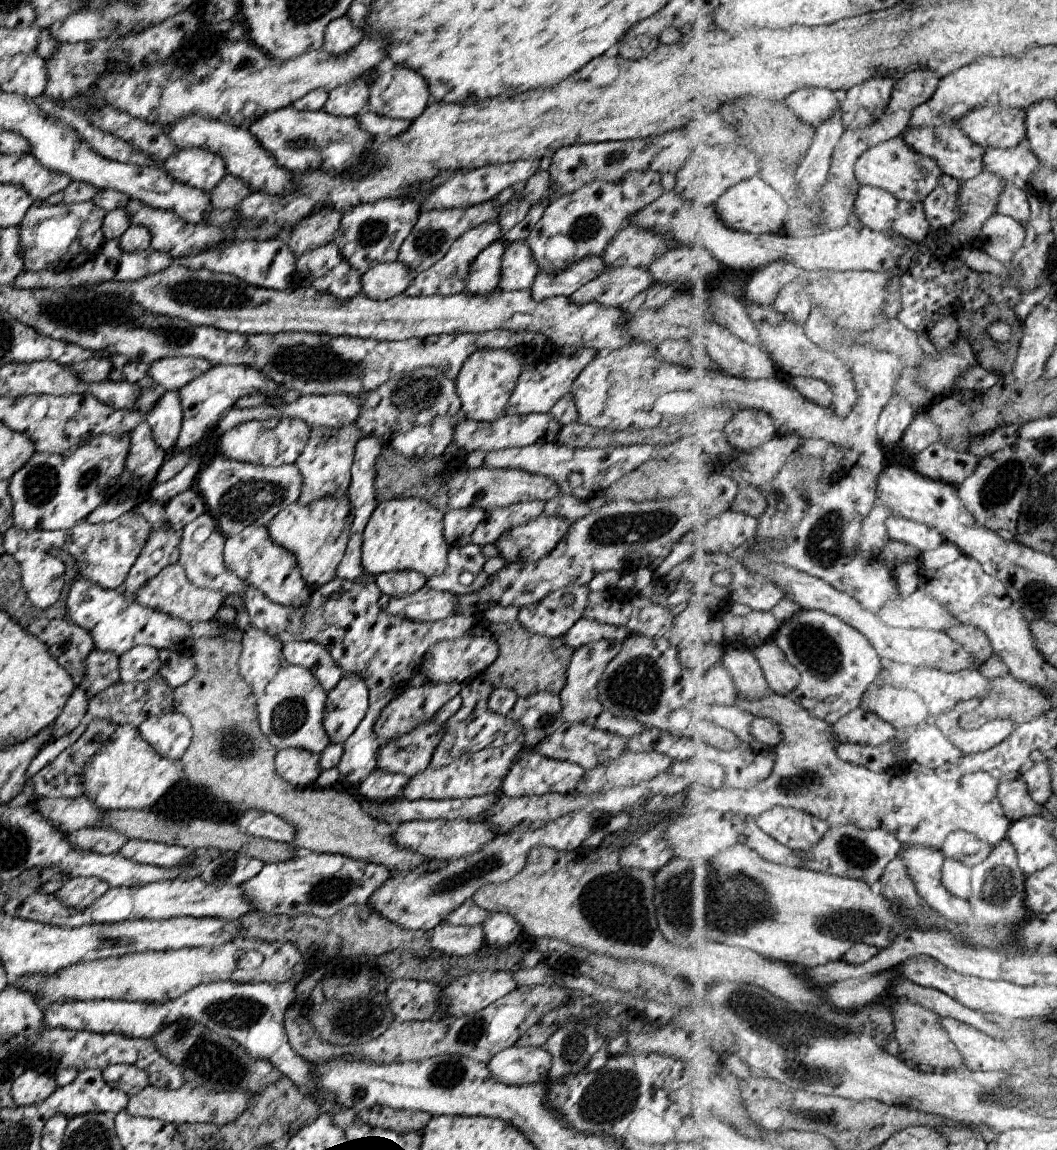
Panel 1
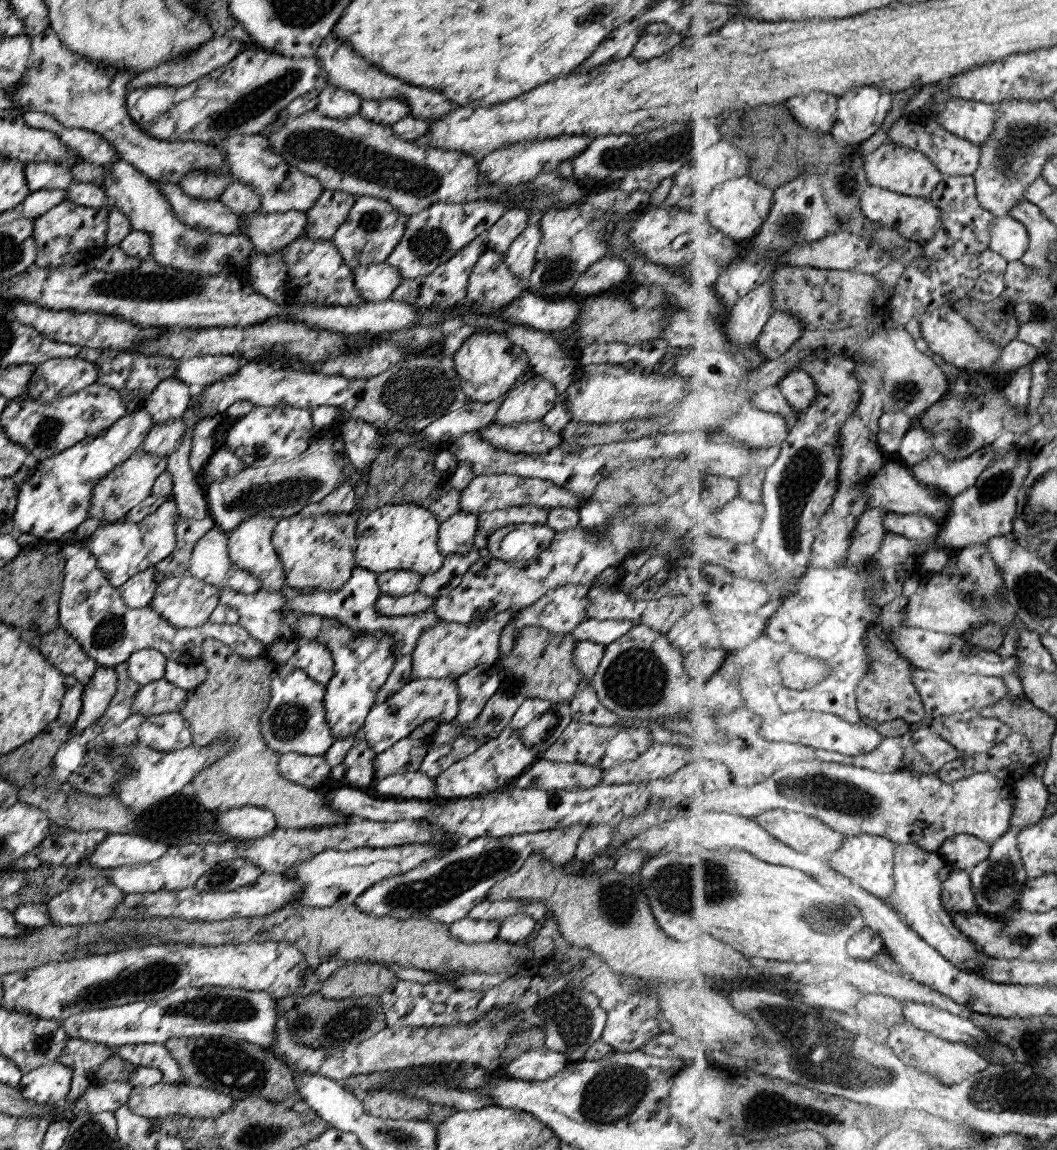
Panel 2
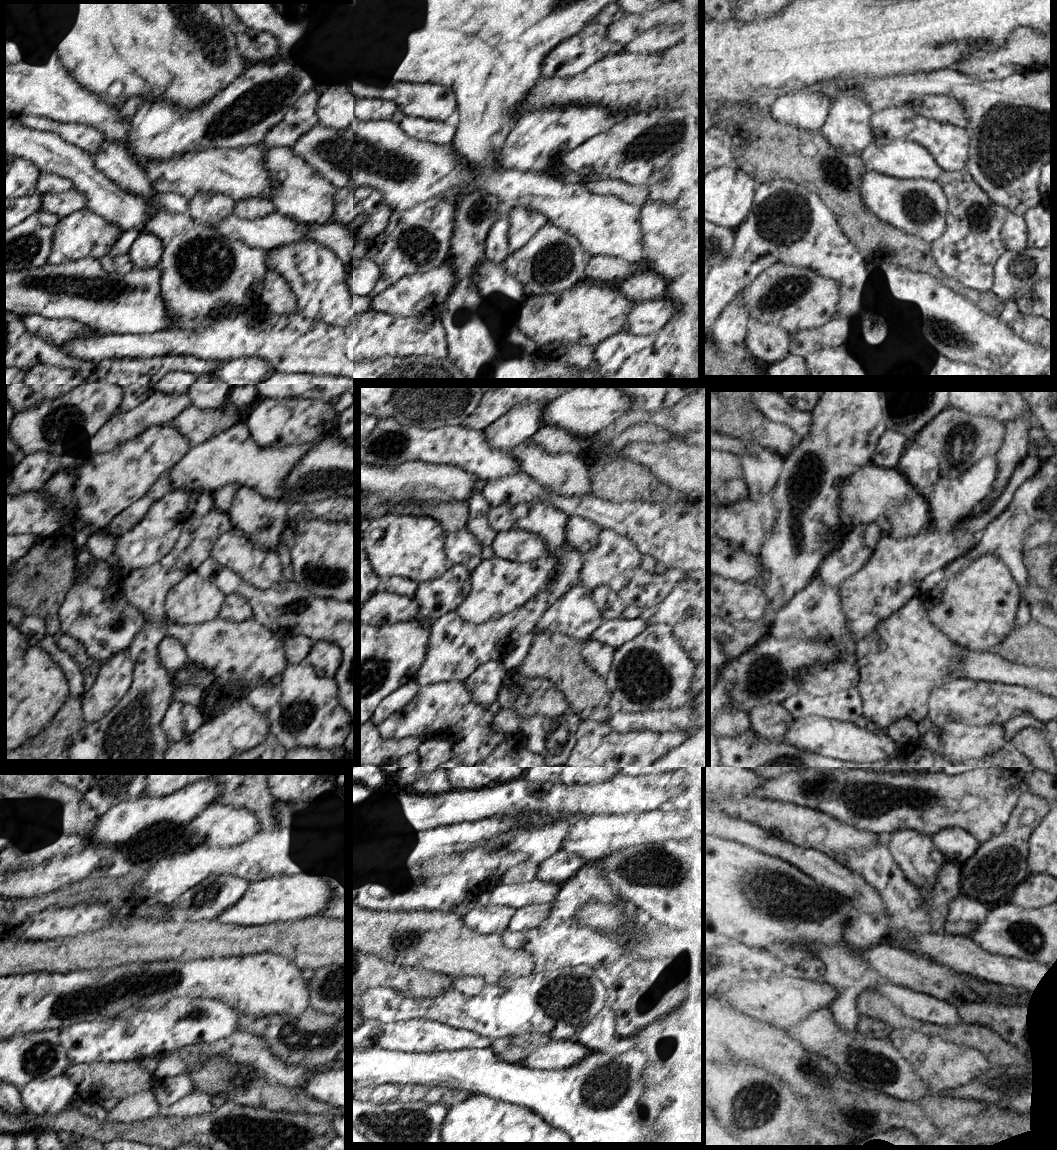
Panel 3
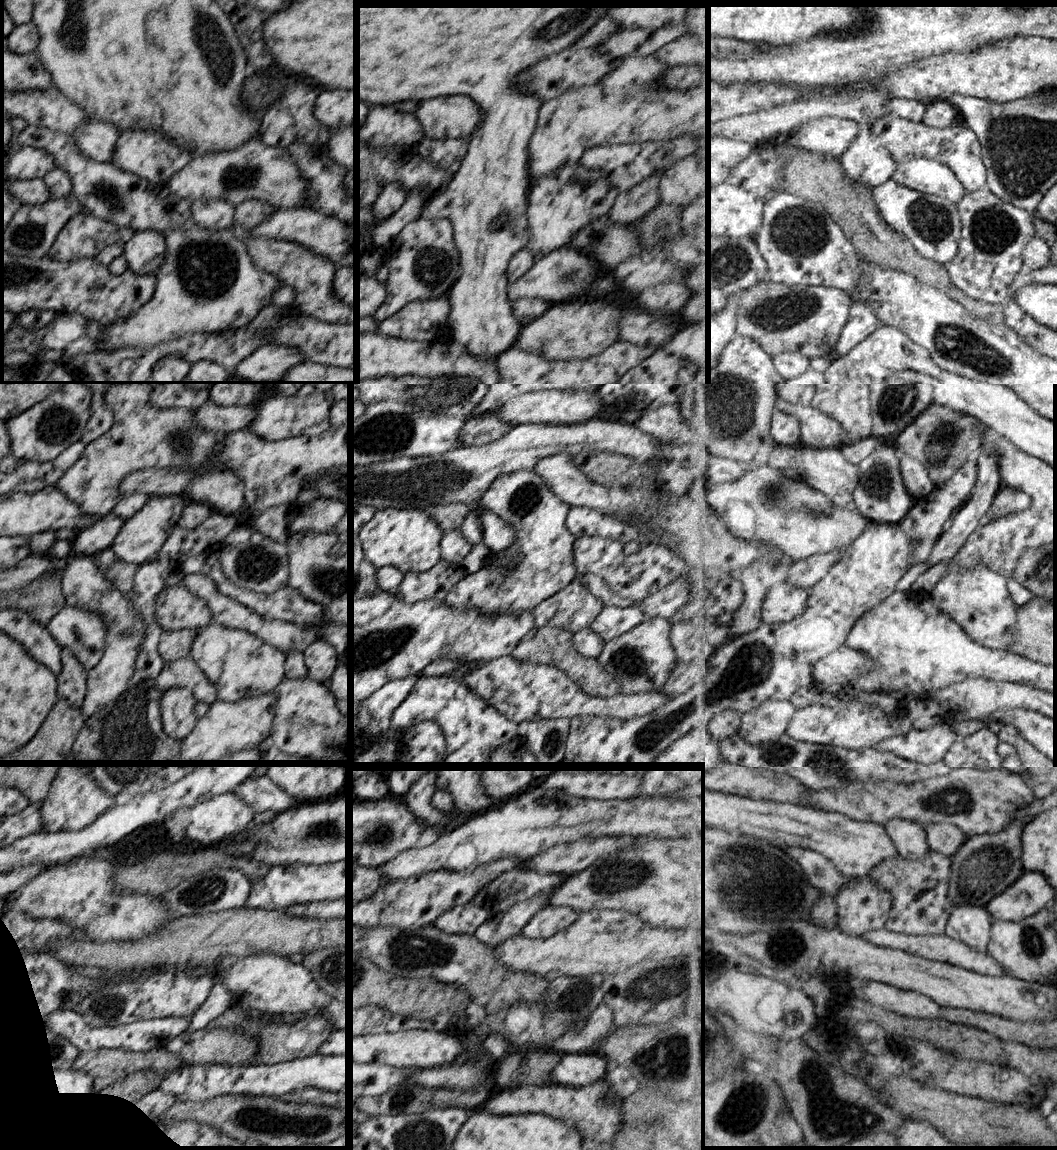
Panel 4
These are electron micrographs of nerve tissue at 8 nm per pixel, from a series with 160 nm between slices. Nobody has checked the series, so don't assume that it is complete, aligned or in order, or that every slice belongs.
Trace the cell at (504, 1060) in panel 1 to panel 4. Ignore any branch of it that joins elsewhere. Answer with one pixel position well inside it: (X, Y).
(582, 1070)

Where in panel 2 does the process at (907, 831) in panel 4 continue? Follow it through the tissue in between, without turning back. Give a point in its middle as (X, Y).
(920, 875)

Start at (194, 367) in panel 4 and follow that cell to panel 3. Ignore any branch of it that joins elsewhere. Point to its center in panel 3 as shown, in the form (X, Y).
(209, 385)

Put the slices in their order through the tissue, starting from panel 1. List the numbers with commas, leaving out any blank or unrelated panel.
1, 2, 3, 4

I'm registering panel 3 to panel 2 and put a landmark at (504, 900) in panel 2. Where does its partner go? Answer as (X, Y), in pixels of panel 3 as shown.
(500, 891)

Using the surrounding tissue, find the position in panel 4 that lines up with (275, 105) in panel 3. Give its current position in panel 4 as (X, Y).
(274, 98)

